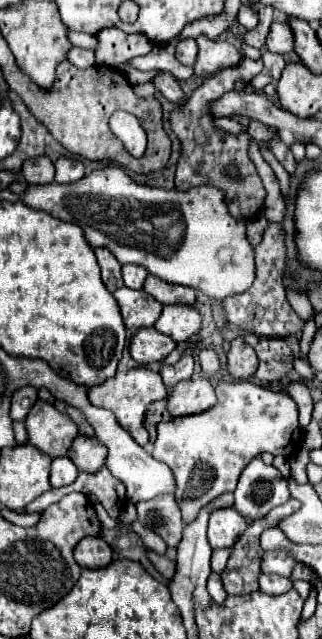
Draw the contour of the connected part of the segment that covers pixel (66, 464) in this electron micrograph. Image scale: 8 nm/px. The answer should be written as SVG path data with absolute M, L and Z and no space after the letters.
M55 458L51 464L51 486L53 488L61 488L71 484L77 478L79 470L75 468L75 464L69 458Z

